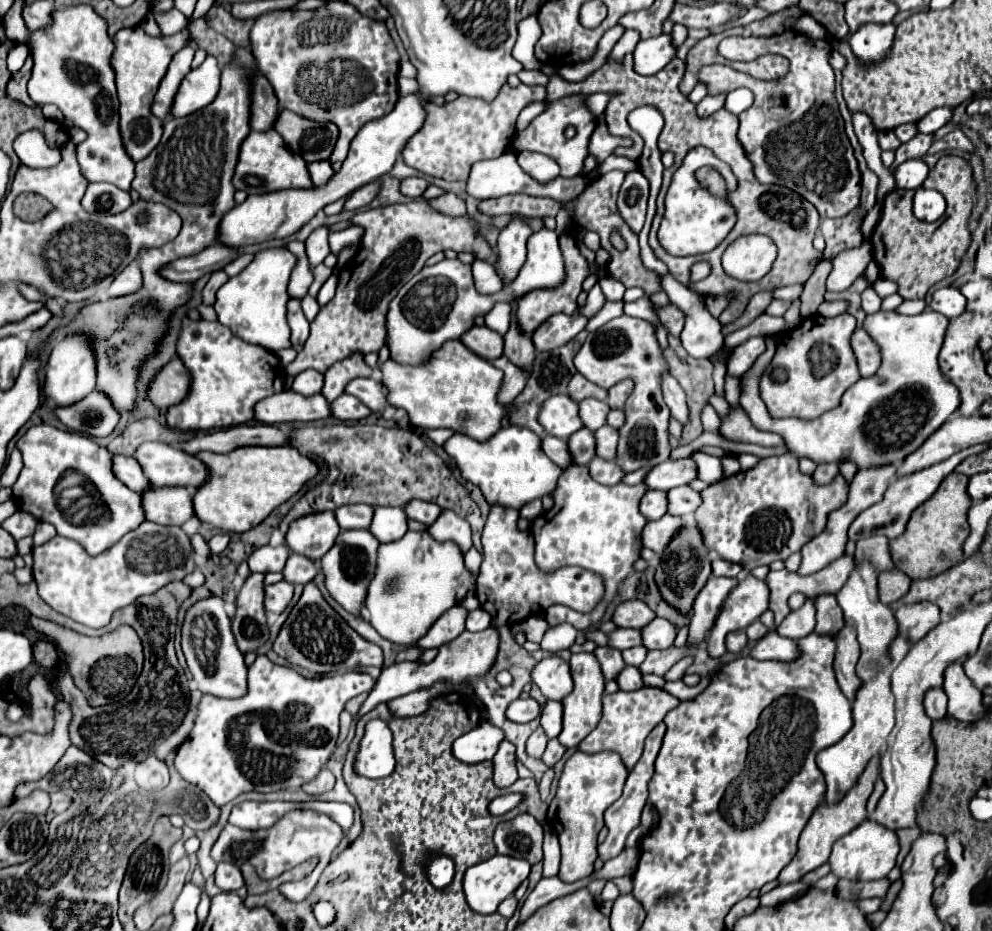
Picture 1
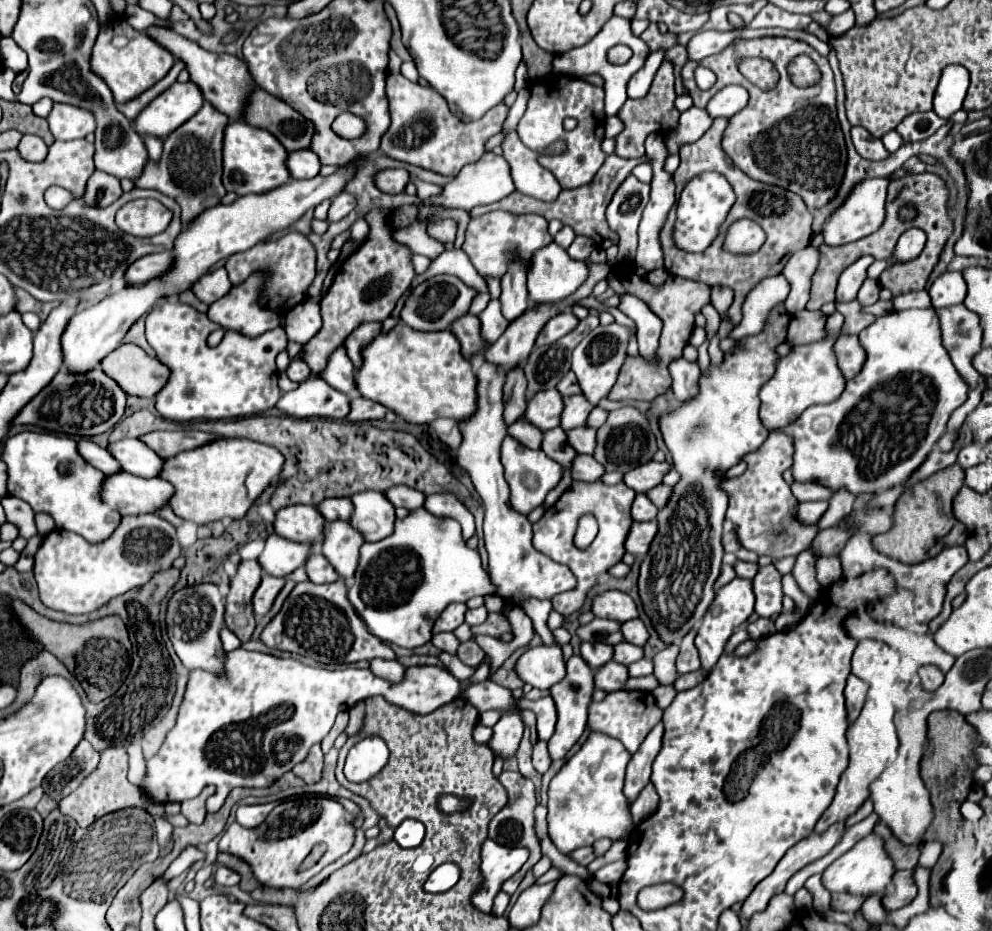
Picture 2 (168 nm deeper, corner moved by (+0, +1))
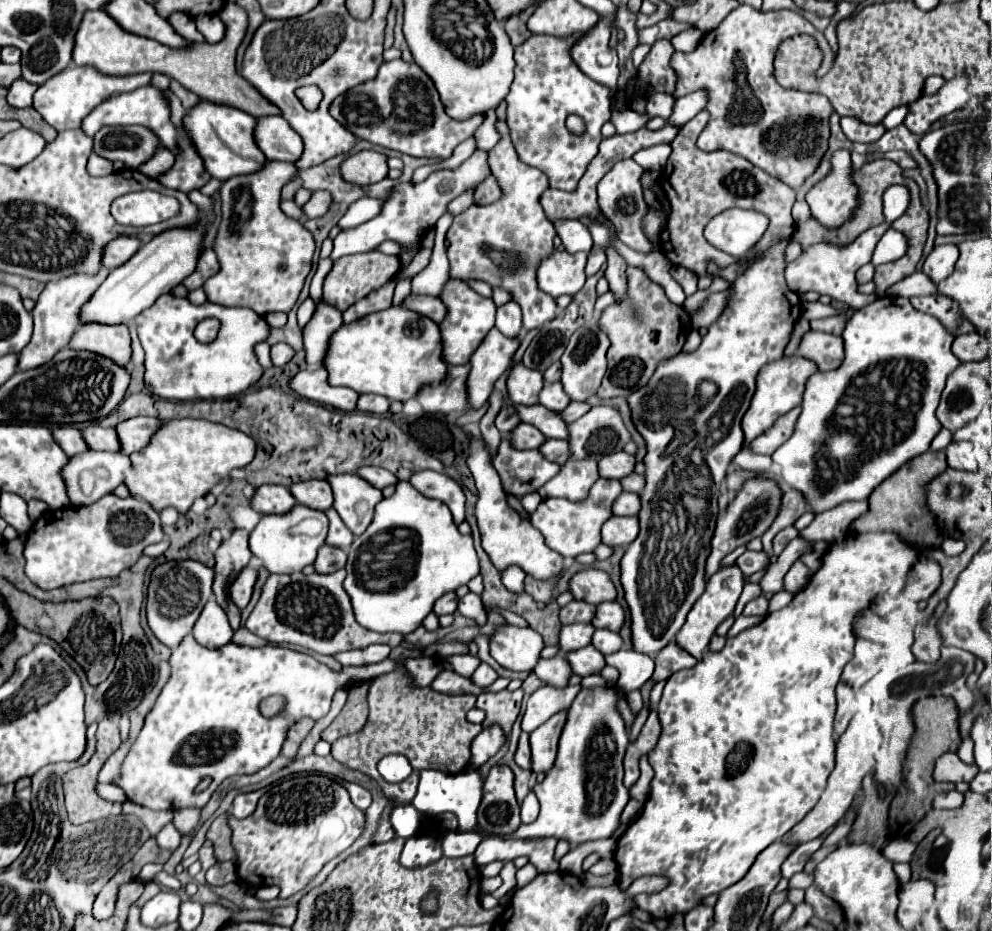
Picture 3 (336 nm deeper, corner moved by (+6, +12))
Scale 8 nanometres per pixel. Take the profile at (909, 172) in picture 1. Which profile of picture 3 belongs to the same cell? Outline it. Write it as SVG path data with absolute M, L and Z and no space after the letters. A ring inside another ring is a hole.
M963 74L961 78L947 80L947 84L935 96L921 96L917 102L911 104L903 124L909 130L917 132L923 128L921 120L931 120L931 124L933 124L939 118L955 112L957 108L963 108L969 100L967 86L969 86L967 74Z

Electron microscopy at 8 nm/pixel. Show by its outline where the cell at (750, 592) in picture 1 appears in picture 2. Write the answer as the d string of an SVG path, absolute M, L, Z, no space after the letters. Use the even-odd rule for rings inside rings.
M735 577L731 583L723 585L717 595L715 595L715 601L713 605L707 609L699 629L697 629L697 637L695 637L695 647L699 651L699 659L701 659L701 667L705 671L711 671L713 665L717 663L717 657L723 653L723 647L727 643L727 639L731 637L733 629L743 625L749 615L753 613L753 607L755 607L755 595L753 595L753 585L749 579L739 579Z

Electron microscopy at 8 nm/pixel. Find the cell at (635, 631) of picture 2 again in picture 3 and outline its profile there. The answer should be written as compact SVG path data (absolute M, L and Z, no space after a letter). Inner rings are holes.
M603 602L597 606L593 626L619 632L623 628L623 624L625 624L625 610L617 602Z

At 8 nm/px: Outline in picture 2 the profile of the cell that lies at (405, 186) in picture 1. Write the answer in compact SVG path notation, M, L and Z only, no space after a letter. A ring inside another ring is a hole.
M383 169L375 175L375 183L383 193L403 193L409 183L409 173L405 169Z

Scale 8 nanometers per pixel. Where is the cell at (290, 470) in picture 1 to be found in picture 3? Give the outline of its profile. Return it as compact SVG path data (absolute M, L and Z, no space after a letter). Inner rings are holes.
M195 418L167 420L163 424L165 426L159 428L159 434L151 438L143 452L131 454L135 474L131 474L131 478L125 482L133 496L141 496L151 502L157 512L173 506L185 514L197 498L207 496L213 486L229 478L233 468L245 468L255 458L255 440L225 424Z

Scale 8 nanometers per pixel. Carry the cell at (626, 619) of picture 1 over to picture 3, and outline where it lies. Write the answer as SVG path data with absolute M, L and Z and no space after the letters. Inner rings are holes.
M587 568L575 574L569 582L569 588L575 600L583 600L587 604L601 604L601 602L617 600L617 588L611 582L609 574L595 568Z

